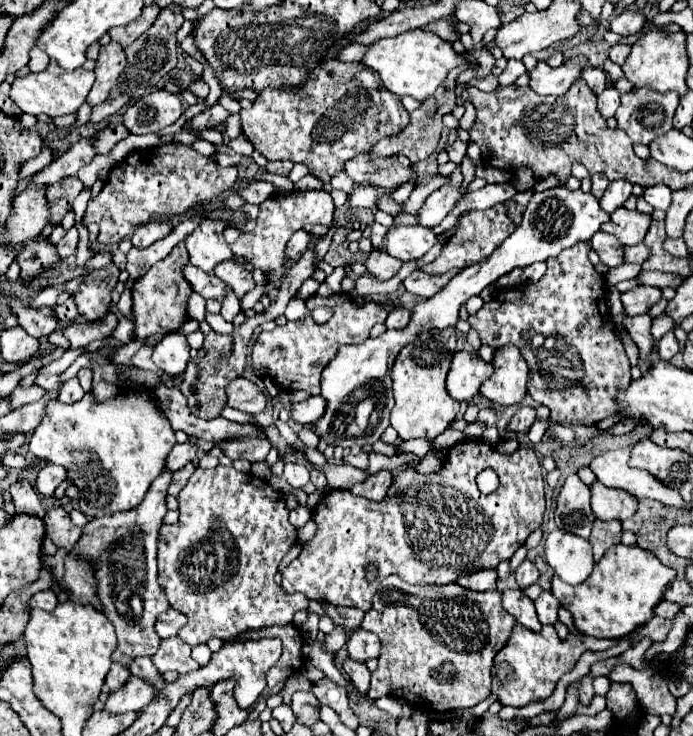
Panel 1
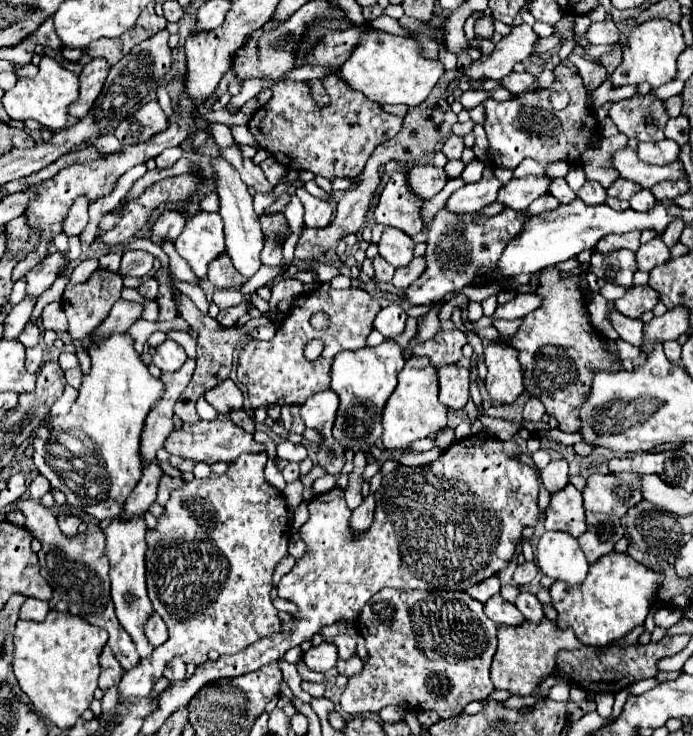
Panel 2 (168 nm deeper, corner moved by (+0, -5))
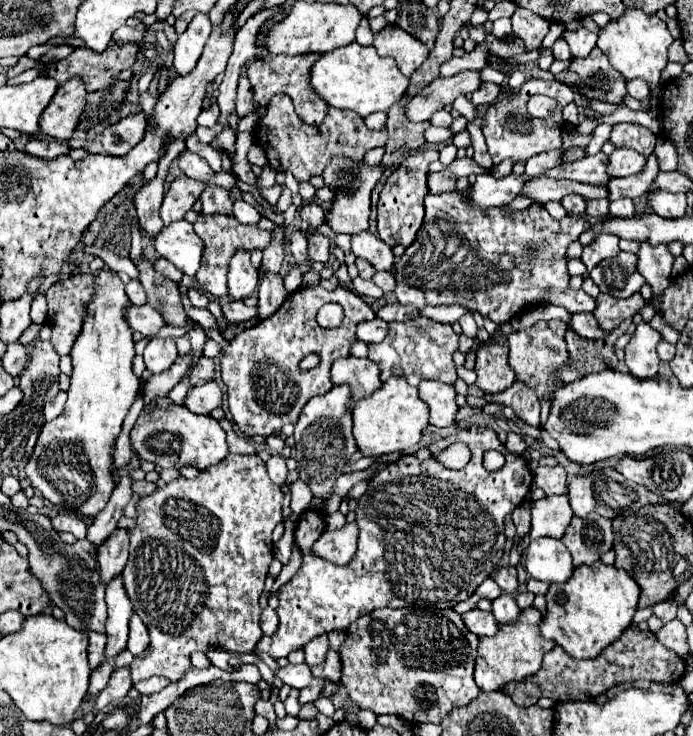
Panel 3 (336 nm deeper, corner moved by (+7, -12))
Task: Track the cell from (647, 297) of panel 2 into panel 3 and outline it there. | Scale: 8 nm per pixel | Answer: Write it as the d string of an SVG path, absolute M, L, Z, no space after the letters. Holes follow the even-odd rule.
M638 292L626 300L620 300L620 298L614 298L608 294L598 294L596 302L598 302L598 306L594 310L594 316L604 330L618 328L626 318L632 318L648 304Z

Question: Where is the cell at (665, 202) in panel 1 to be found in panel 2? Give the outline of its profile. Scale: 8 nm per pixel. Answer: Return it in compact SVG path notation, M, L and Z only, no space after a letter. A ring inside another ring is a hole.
M641 189L639 193L635 193L631 199L629 199L629 205L631 205L631 209L635 209L635 211L643 211L643 209L651 209L651 205L655 205L655 197L653 197L653 193L649 191L649 189Z

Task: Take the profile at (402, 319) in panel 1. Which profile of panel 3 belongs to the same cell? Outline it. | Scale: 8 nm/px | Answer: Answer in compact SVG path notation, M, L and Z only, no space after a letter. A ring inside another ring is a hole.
M374 318L370 322L360 322L358 330L356 330L358 340L362 340L366 344L380 342L380 340L384 340L386 334L388 334L388 322L382 318Z

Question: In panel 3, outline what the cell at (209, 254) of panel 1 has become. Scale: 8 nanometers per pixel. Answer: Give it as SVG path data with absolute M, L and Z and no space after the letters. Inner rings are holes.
M180 220L164 226L156 236L156 252L170 260L184 276L194 278L200 268L200 258L204 254L204 242L194 232L194 224Z

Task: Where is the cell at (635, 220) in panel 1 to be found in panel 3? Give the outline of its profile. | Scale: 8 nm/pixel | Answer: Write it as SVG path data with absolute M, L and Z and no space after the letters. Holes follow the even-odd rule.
M600 234L592 244L584 246L584 252L582 252L582 262L586 264L588 272L602 260L606 258L612 258L620 252L620 246L618 246L618 236L612 236L612 234Z

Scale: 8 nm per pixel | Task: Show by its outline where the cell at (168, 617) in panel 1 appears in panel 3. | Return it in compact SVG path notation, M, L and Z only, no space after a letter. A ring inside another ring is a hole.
M132 616L130 620L130 638L128 638L128 650L138 656L140 652L144 652L144 648L148 648L148 628L144 628L144 622L140 620L140 616Z

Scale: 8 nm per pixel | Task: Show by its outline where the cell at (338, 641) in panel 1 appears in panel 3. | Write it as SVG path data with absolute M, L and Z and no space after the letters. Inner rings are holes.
M288 664L286 668L280 668L278 672L276 672L276 676L284 682L284 684L288 684L288 686L292 686L292 688L306 688L312 680L314 680L314 674L312 674L312 668L310 666L306 666L306 664Z

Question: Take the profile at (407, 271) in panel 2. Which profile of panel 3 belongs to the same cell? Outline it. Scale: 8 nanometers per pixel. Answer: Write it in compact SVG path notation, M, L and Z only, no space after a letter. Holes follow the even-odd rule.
M376 272L376 276L372 278L374 284L378 284L384 292L394 292L396 290L396 280L392 272Z

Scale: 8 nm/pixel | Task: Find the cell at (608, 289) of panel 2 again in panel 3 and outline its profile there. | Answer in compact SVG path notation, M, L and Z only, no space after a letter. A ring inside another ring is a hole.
M446 192L436 196L426 196L426 216L424 224L416 236L416 240L406 248L404 256L394 264L396 276L396 298L400 304L412 304L416 308L424 306L440 306L440 304L460 304L470 310L482 312L482 316L490 316L496 324L510 320L520 314L524 306L536 302L550 302L556 306L564 306L570 312L592 312L596 308L596 300L588 296L584 290L570 290L568 280L570 274L566 270L566 248L570 242L578 240L580 232L584 232L590 224L584 216L566 216L564 220L554 220L542 204L532 204L526 210L508 214L502 208L478 210L466 208L464 192ZM528 246L534 246L536 252L528 254Z

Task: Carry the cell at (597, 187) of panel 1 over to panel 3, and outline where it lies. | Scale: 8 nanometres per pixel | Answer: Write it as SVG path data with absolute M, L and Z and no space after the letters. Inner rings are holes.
M568 194L560 202L562 202L562 206L566 208L568 214L576 214L576 216L584 216L586 214L586 200L584 200L584 196Z

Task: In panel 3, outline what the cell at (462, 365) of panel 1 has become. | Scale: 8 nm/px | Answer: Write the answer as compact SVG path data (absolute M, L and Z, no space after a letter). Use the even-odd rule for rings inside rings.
M424 380L418 386L418 392L420 398L430 408L430 424L438 428L454 424L454 418L458 414L458 404L456 404L456 388L452 384Z

